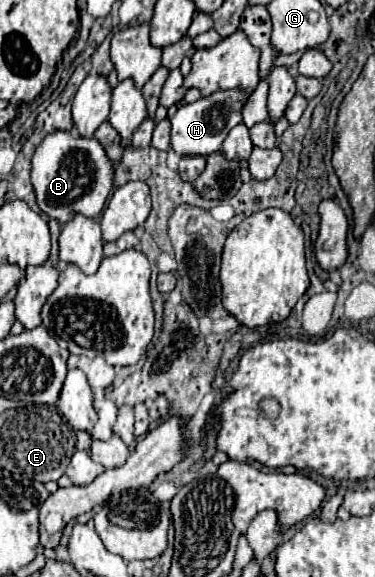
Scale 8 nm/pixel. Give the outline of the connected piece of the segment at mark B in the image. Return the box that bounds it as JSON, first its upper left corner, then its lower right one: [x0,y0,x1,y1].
[32,131,112,225]

